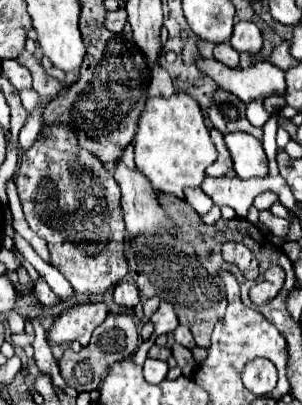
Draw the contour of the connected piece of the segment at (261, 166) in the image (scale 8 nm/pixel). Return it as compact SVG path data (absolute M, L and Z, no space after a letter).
M247 132L225 134L225 144L233 158L233 168L239 178L255 178L267 174L267 156L261 142Z

